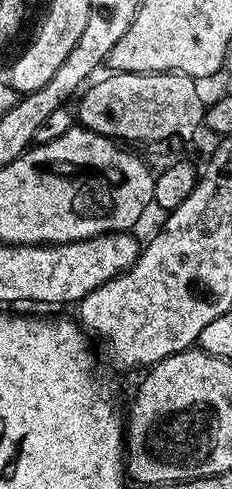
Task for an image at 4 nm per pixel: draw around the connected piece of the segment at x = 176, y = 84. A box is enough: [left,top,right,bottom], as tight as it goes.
[75,72,207,143]

